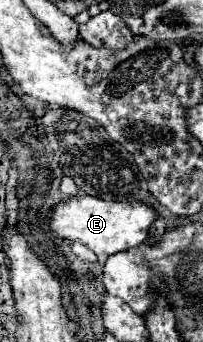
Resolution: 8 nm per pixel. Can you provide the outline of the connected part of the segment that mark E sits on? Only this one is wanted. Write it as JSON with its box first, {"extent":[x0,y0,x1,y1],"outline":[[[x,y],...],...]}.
{"extent":[49,196,155,260],"outline":[[[77,196],[53,208],[49,226],[61,238],[69,242],[79,240],[89,246],[99,260],[105,260],[111,254],[143,244],[149,238],[149,228],[155,218],[155,210],[145,202],[107,202],[95,196]]]}

